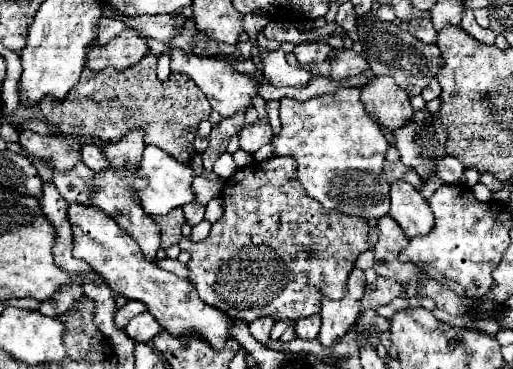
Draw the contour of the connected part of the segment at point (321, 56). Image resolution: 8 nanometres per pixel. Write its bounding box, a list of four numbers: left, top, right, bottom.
[293,42,329,78]

